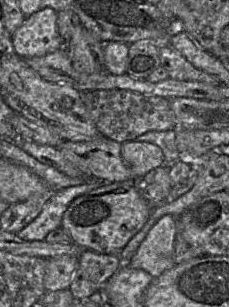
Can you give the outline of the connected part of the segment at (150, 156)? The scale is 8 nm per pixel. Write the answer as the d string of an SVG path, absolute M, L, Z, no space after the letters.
M126 141L121 144L121 156L134 178L165 164L161 148L149 142Z

